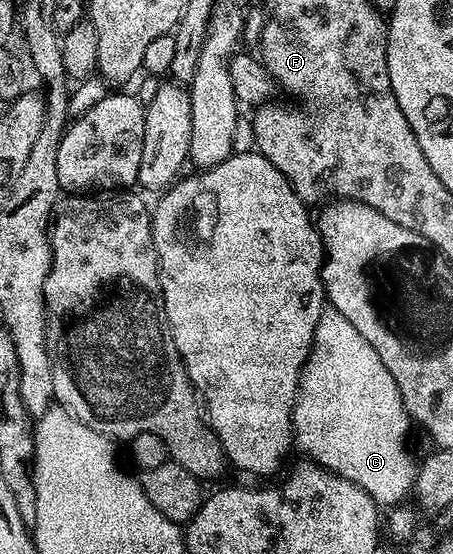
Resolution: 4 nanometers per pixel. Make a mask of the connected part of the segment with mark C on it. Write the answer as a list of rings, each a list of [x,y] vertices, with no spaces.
[[[326,305],[321,310],[320,323],[316,326],[316,336],[313,348],[309,352],[309,359],[305,362],[304,369],[301,370],[301,384],[297,391],[297,404],[293,408],[293,437],[296,449],[301,449],[305,453],[302,455],[322,466],[324,470],[328,470],[329,473],[351,480],[351,484],[363,488],[363,492],[367,492],[378,507],[393,508],[404,503],[401,501],[405,497],[410,497],[413,481],[417,479],[415,458],[413,462],[412,456],[409,455],[409,426],[411,427],[411,419],[409,413],[405,410],[399,388],[395,384],[391,372],[387,372],[387,364],[383,364],[383,360],[379,360],[379,352],[375,352],[375,348],[371,348],[371,344],[367,344],[367,340],[363,340],[363,336],[359,336],[358,329],[355,328],[355,324],[351,324],[351,320],[347,320],[347,316],[343,316],[334,306]]]

